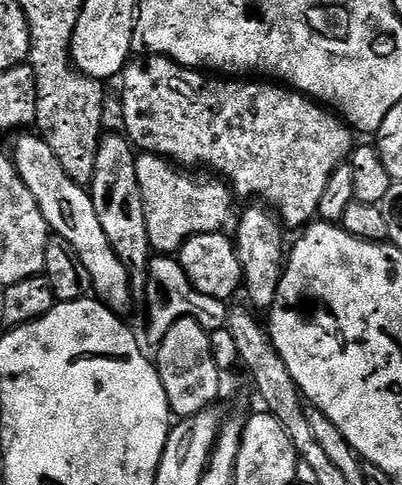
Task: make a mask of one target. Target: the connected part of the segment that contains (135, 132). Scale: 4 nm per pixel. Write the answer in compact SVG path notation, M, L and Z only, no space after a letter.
M140 55L135 59L129 60L128 64L124 66L122 74L124 90L120 89L118 93L122 103L122 111L125 112L125 127L123 132L126 134L128 141L137 150L146 153L157 153L158 156L167 157L169 161L180 167L188 167L184 165L201 165L204 169L213 169L216 172L213 174L223 178L237 198L257 197L260 200L257 202L263 203L269 210L274 211L277 218L289 230L291 230L290 228L297 228L296 230L299 230L301 227L307 226L320 212L322 195L326 192L326 183L330 183L330 175L334 175L337 167L349 160L354 148L354 140L352 141L352 137L354 138L353 130L335 112L329 111L323 104L313 101L311 97L297 93L291 87L285 87L280 83L272 83L276 85L263 85L260 82L263 80L260 79L220 79L224 81L215 81L212 77L215 76L205 75L199 69L188 69L185 65L180 65L168 57Z

